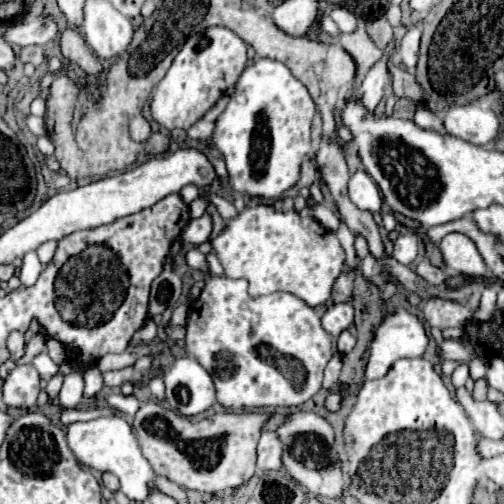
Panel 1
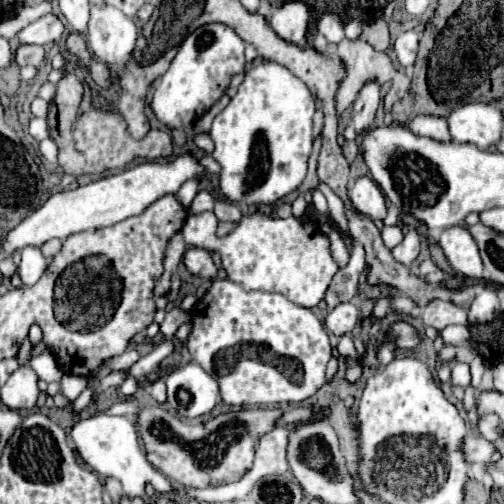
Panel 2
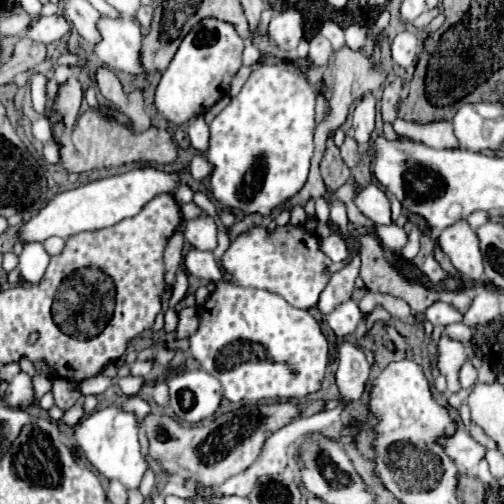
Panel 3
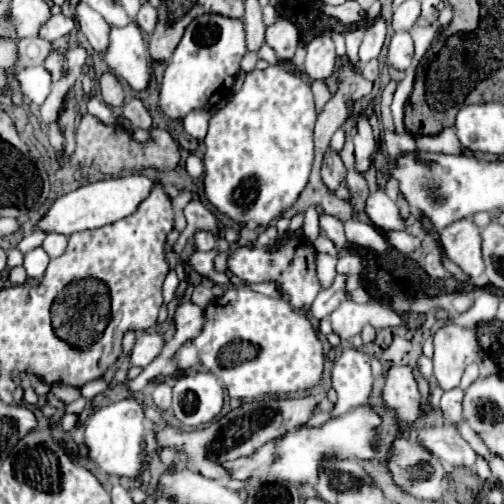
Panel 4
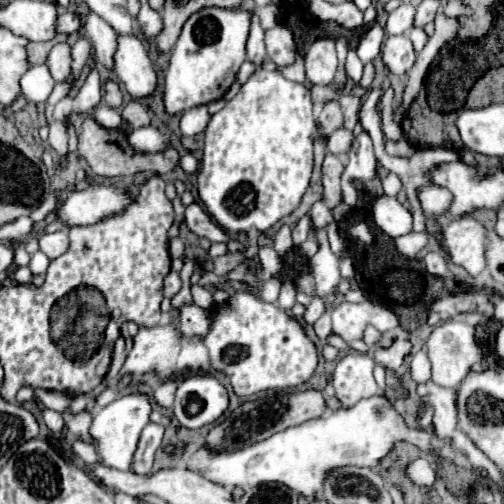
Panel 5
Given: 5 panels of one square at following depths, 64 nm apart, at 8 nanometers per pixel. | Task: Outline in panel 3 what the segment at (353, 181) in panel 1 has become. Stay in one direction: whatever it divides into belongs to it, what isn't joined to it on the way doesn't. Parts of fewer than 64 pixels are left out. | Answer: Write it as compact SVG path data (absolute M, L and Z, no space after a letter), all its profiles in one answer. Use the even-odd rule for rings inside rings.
M370 182L370 184L360 186L356 190L354 202L360 208L360 212L366 218L370 218L376 226L390 224L392 222L390 220L390 200L386 198L384 190L376 182Z

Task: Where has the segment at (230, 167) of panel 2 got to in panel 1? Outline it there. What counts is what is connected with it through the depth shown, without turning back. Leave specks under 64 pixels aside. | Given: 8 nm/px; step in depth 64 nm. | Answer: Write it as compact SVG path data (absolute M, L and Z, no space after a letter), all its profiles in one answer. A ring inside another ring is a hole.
M256 58L244 68L226 110L216 120L212 142L222 152L228 180L242 196L280 198L300 176L300 164L310 152L310 124L316 106L306 86L278 60Z

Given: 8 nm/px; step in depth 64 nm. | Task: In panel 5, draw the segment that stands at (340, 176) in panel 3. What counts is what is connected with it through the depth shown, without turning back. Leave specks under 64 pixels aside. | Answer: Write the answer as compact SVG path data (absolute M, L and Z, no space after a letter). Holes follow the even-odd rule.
M326 156L322 166L322 184L324 184L324 202L326 206L336 206L342 200L340 192L340 176L344 172L344 164L338 156Z

